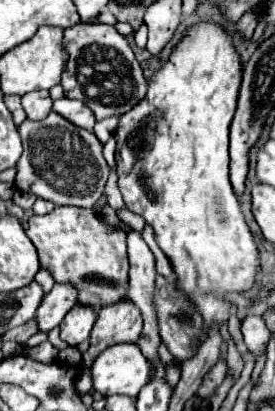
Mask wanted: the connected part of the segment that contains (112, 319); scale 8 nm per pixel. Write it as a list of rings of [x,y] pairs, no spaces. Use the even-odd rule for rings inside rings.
[[[120,299],[98,311],[98,321],[90,333],[90,349],[84,353],[84,365],[92,367],[98,353],[116,343],[136,343],[142,333],[142,313],[132,299]]]

